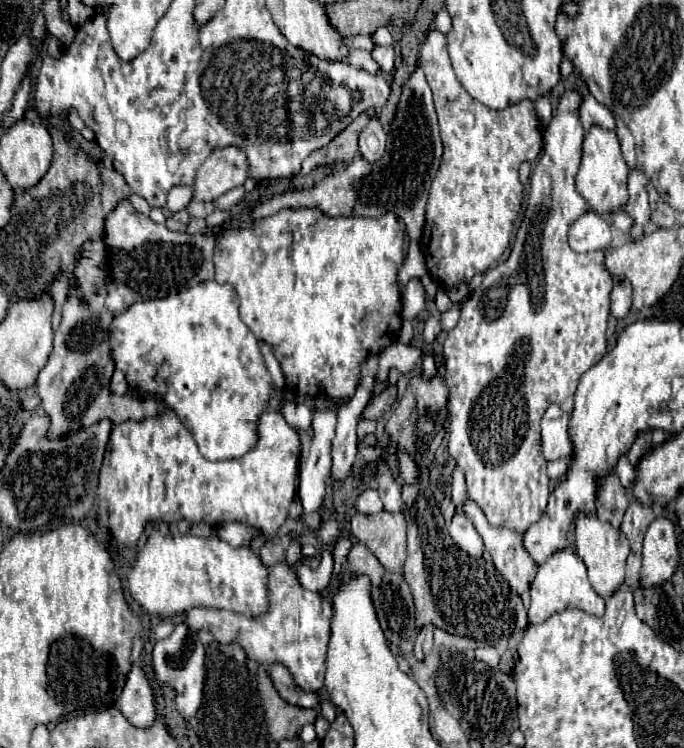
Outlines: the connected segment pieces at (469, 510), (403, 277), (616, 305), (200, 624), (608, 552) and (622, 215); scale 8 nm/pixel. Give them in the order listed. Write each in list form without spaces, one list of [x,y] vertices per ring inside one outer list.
[[[466,501],[464,515],[472,519],[476,525],[476,531],[482,535],[486,551],[490,551],[492,561],[496,565],[496,571],[504,577],[504,581],[510,585],[510,589],[518,595],[528,591],[532,571],[536,563],[522,547],[522,535],[516,531],[510,531],[506,527],[494,529],[488,525],[484,513],[474,501]]]
[[[410,243],[408,257],[406,257],[404,265],[398,271],[398,287],[400,287],[400,293],[404,293],[408,281],[420,279],[426,273],[428,273],[428,269],[426,269],[426,263],[424,263],[424,255],[420,251],[420,243]]]
[[[620,283],[614,287],[612,291],[612,307],[610,307],[610,315],[616,317],[616,319],[624,319],[628,309],[630,309],[630,303],[632,303],[632,289],[628,283]]]
[[[288,563],[268,567],[268,595],[270,609],[258,617],[248,619],[246,615],[220,609],[192,609],[186,615],[186,623],[194,631],[208,629],[218,643],[238,643],[252,661],[284,663],[304,693],[320,691],[324,685],[324,655],[330,635],[332,603],[320,593],[304,591],[296,583],[296,575],[292,575]]]
[[[594,515],[578,517],[576,525],[574,525],[574,531],[576,531],[576,553],[580,555],[580,559],[588,567],[588,577],[590,577],[590,583],[592,583],[594,591],[600,597],[610,597],[624,583],[626,557],[630,553],[630,545],[628,545],[626,535],[620,529],[612,527],[610,523],[604,523],[600,519],[596,519]]]
[[[618,211],[618,213],[614,213],[610,219],[612,219],[612,225],[618,227],[622,233],[630,233],[630,229],[632,229],[632,225],[634,225],[634,219],[632,219],[626,211]]]

